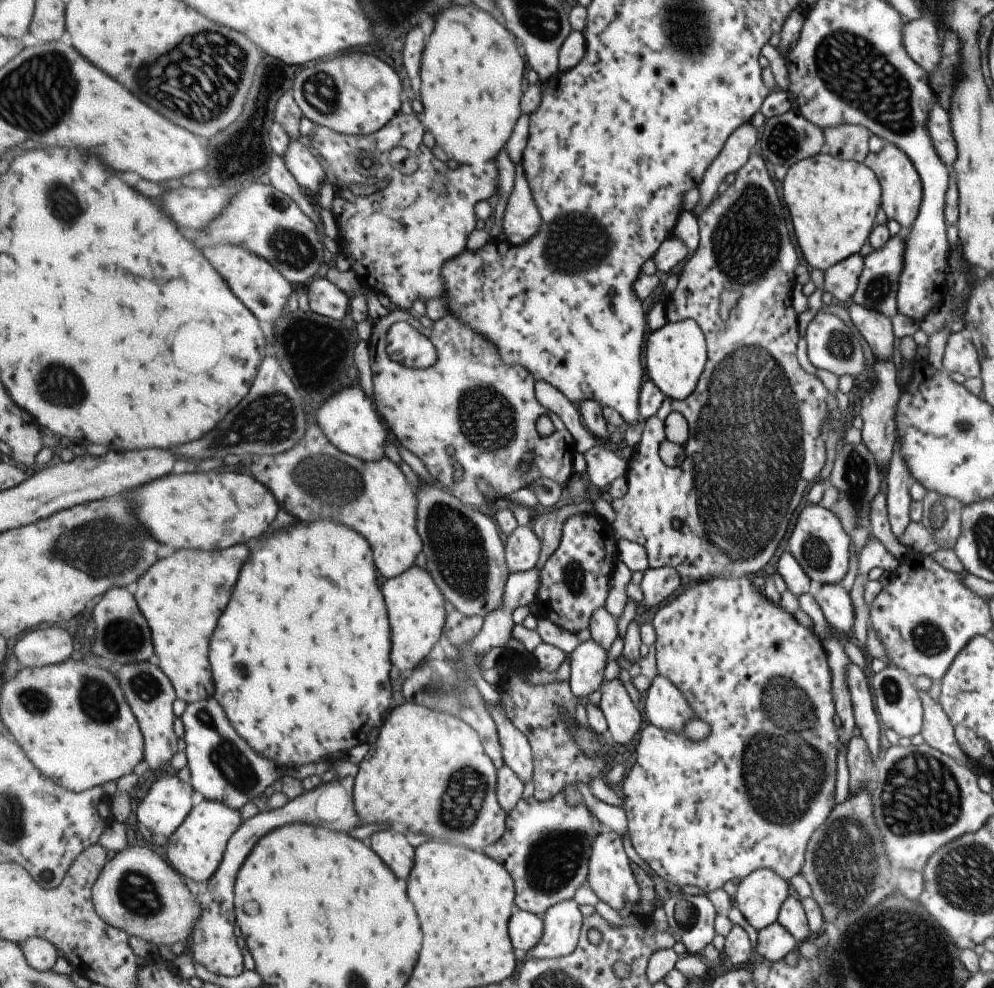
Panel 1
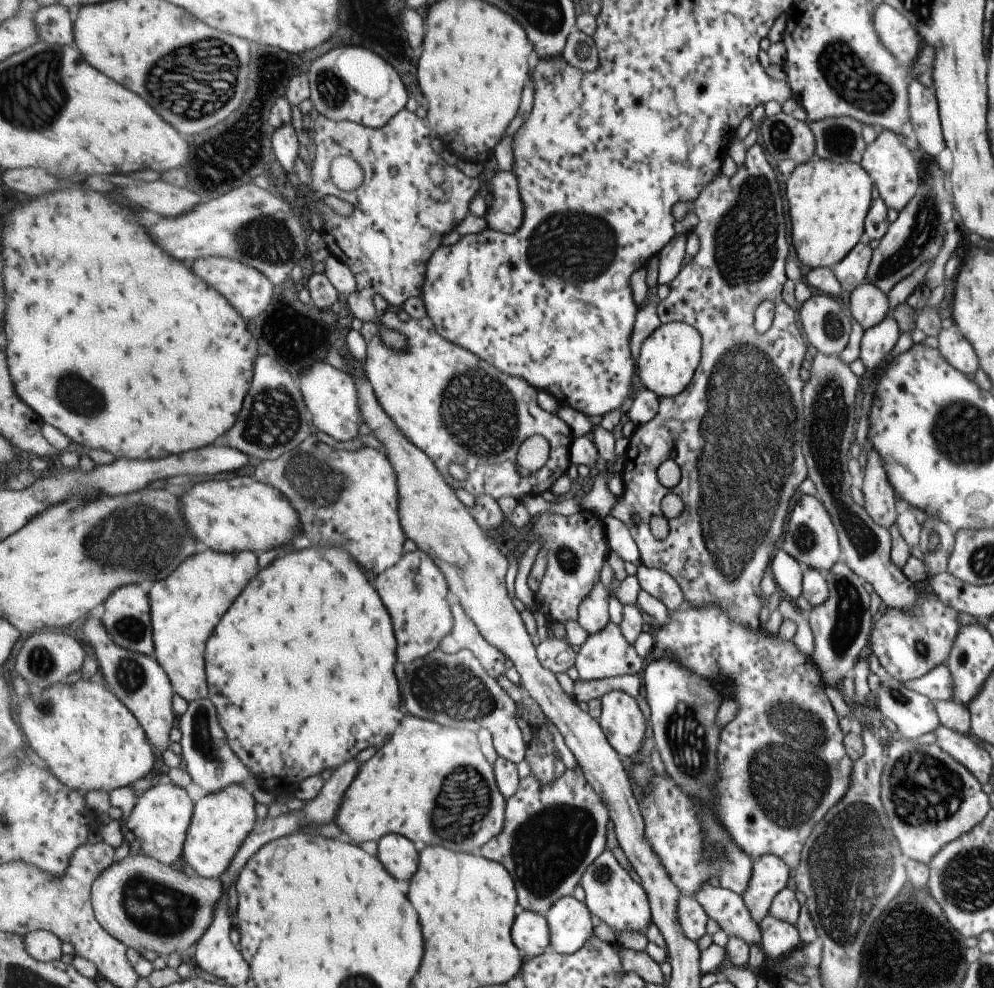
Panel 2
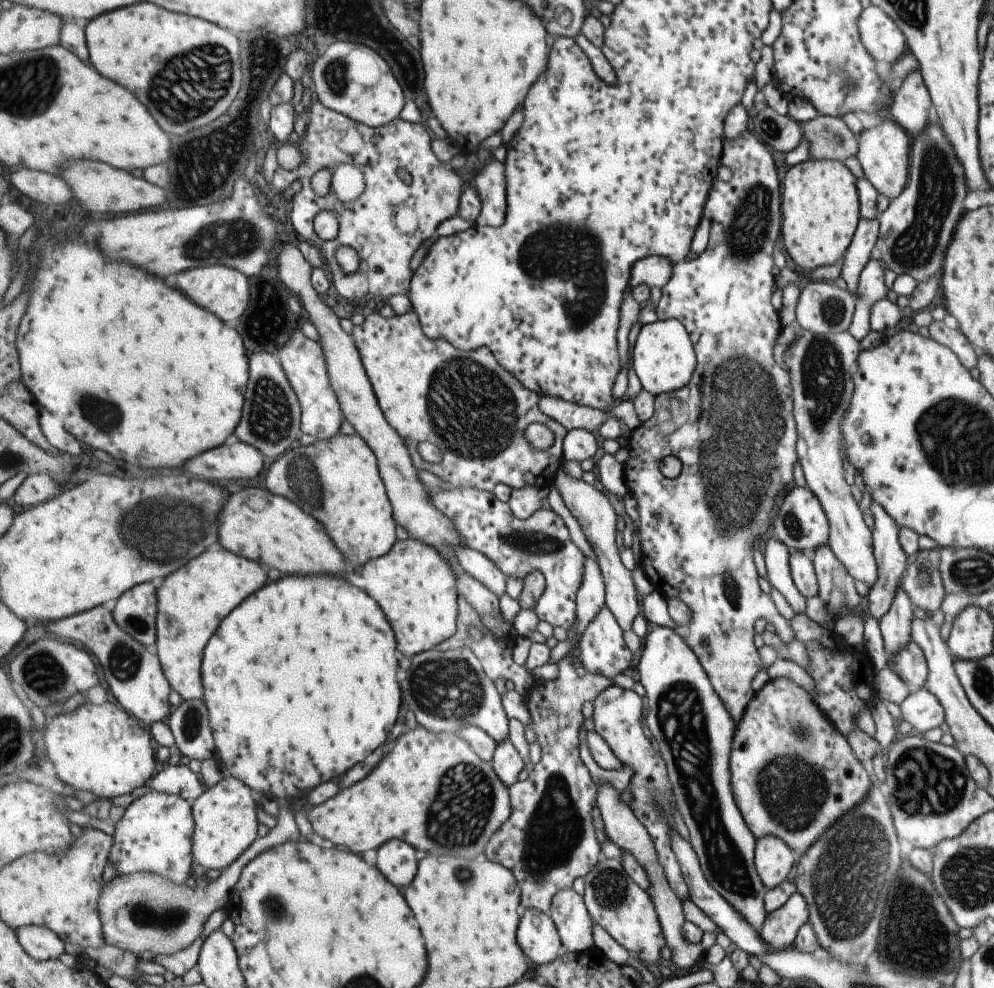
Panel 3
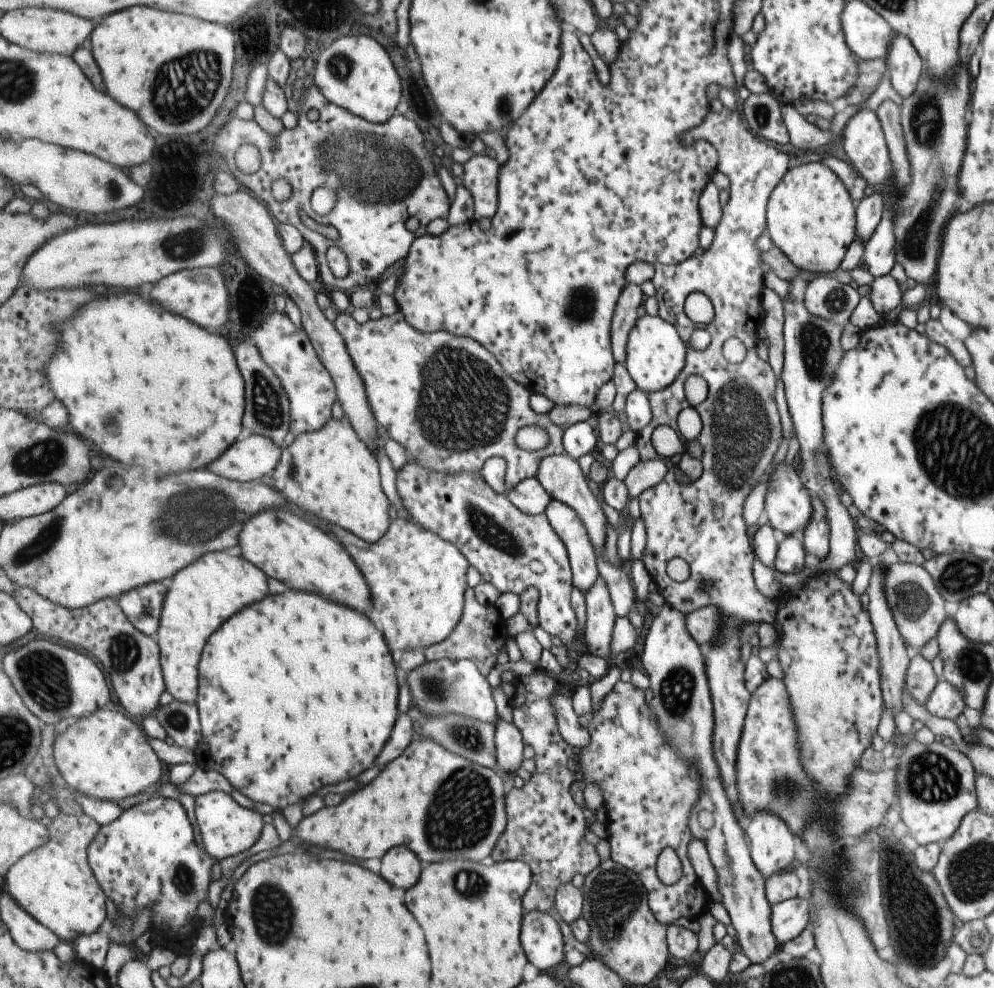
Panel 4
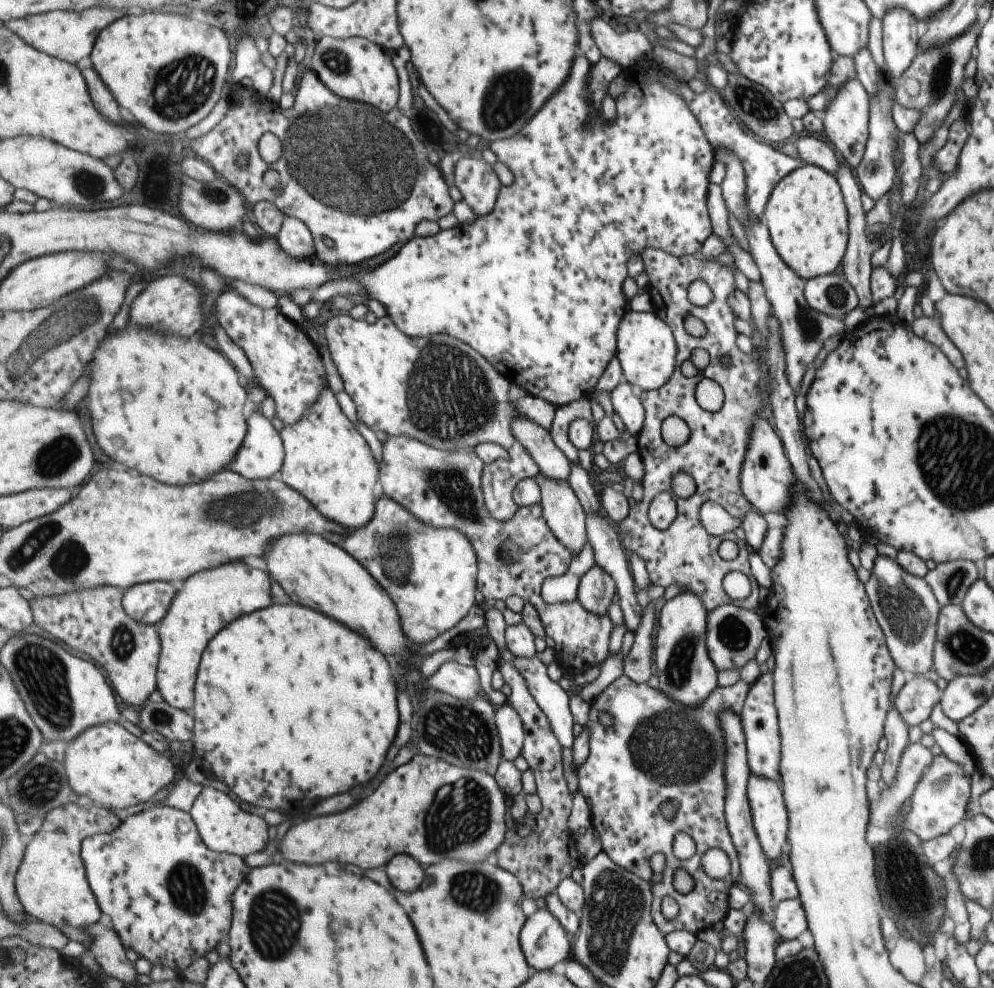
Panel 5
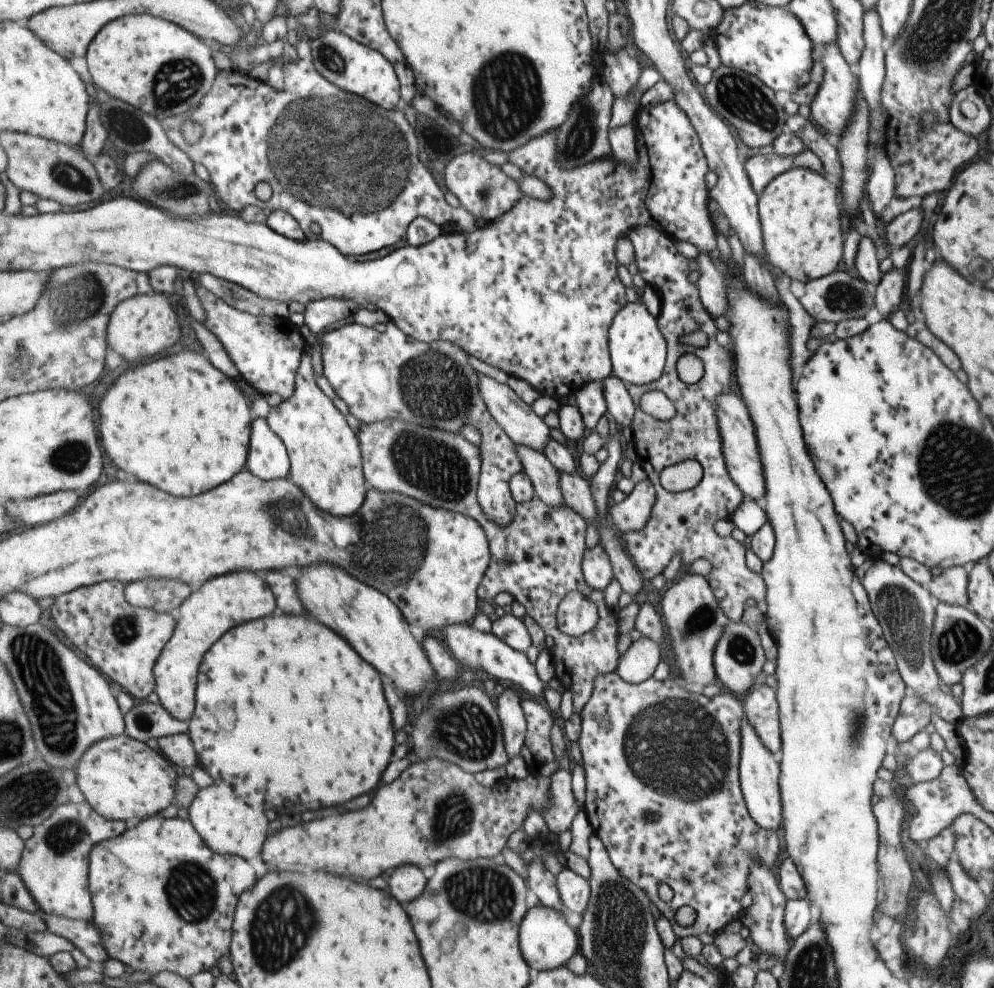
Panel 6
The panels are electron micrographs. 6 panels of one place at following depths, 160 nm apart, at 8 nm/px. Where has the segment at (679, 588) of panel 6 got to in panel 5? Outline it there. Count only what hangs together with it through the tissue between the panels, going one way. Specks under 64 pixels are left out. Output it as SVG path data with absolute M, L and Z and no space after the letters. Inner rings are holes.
M682 591L667 601L660 610L655 667L659 678L659 690L666 692L686 707L700 707L718 687L718 668L708 651L708 618L710 616L704 600L695 591Z

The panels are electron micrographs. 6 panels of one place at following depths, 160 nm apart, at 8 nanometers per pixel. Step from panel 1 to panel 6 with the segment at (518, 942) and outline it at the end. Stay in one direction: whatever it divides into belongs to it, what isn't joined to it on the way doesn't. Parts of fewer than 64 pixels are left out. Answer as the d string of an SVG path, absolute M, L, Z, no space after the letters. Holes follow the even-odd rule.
M536 905L525 915L520 928L520 947L531 970L552 971L564 967L580 951L581 941L578 929L571 928L565 912Z

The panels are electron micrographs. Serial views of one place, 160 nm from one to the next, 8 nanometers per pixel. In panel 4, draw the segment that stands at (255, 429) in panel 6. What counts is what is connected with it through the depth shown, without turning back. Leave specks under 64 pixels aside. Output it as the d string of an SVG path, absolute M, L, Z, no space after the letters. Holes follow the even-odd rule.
M251 433L237 442L209 469L219 476L241 482L259 481L274 472L280 463L283 448L271 437Z

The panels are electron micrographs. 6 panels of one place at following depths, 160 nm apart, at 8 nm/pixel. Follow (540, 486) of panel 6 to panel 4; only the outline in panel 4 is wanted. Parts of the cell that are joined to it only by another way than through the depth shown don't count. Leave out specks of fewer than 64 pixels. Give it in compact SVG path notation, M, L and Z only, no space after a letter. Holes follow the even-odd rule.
M552 499L547 510L543 513L545 513L547 520L549 520L553 528L555 528L559 536L563 539L563 544L567 546L569 564L571 564L571 574L573 574L573 586L578 586L586 594L590 586L593 586L600 572L598 556L583 519L575 509L572 509L567 503L557 499Z

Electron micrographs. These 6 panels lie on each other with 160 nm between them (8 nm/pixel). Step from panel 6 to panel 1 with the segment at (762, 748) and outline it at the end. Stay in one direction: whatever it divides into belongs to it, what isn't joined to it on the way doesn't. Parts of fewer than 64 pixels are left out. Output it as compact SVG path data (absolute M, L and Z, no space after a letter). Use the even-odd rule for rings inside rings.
M766 868L753 871L740 880L735 892L737 907L745 922L761 931L777 920L777 912L787 896L784 877Z

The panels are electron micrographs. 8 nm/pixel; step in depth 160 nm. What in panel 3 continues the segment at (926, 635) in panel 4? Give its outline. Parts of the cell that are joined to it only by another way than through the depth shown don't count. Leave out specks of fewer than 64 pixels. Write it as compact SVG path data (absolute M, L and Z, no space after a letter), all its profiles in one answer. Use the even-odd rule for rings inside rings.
M941 548L933 551L918 550L915 560L904 568L900 587L911 601L918 614L932 616L940 608L946 595L938 571L938 558Z

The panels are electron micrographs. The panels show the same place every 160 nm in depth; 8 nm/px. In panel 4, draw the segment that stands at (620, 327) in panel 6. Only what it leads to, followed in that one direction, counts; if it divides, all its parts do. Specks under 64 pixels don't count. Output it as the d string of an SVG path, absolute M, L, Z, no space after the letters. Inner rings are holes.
M645 314L631 329L627 352L626 367L638 388L646 393L671 387L684 370L687 362L687 343L683 340L676 325L661 316Z

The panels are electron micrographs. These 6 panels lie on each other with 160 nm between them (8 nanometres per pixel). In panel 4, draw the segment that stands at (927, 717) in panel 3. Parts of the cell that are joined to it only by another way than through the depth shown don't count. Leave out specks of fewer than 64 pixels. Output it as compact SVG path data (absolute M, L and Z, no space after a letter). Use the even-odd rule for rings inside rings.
M943 679L938 681L923 705L930 715L952 721L962 714L965 706L962 694Z

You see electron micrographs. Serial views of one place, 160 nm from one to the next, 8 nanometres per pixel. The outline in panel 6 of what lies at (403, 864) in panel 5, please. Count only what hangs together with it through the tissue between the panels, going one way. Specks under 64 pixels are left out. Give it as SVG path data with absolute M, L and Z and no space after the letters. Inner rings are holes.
M417 865L397 868L389 882L391 882L389 888L391 888L393 896L397 896L397 900L401 900L401 904L413 902L427 888L427 876L423 874L422 868L417 868Z

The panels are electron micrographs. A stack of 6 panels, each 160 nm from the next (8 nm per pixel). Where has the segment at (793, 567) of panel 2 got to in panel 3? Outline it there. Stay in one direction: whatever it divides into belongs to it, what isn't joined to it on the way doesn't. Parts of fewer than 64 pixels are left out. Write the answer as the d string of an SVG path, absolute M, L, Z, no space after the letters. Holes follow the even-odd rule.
M772 534L762 542L760 554L763 556L770 585L783 596L794 614L805 613L806 599L795 588L788 569L789 549Z

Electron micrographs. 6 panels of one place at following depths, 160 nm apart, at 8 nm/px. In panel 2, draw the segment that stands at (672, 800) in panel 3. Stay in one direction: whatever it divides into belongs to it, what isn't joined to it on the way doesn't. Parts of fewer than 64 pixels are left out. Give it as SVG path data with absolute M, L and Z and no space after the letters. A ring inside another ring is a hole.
M613 690L603 696L602 708L599 722L611 746L623 758L635 756L641 750L647 732L647 722L637 700L627 692Z

